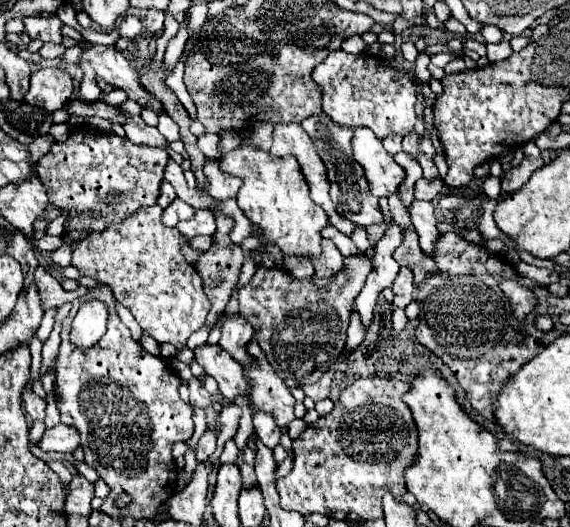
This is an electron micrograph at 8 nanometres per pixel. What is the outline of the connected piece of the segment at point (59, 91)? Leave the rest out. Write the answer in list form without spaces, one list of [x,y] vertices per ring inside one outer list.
[[[40,68],[30,76],[30,88],[24,96],[24,102],[46,112],[54,112],[70,100],[72,88],[72,78],[66,70]]]

